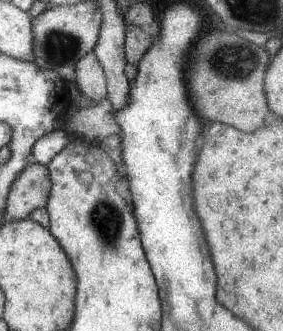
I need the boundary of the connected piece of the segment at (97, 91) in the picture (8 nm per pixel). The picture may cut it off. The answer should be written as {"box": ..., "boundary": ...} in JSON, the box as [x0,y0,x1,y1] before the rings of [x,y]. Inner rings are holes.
{"box":[74,51,106,103],"boundary":[[[92,51],[77,60],[74,73],[74,82],[78,91],[91,103],[101,103],[101,99],[106,97],[106,77]]]}

